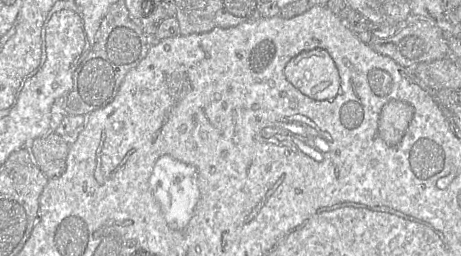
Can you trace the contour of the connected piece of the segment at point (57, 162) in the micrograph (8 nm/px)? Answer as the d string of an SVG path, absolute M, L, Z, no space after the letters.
M55 131L34 139L28 144L27 149L48 179L58 178L64 173L69 144Z

